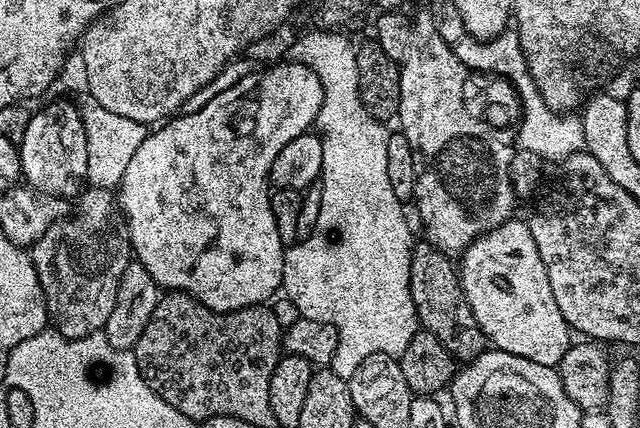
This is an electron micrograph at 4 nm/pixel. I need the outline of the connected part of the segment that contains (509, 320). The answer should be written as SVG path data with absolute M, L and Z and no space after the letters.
M510 218L465 249L461 264L459 260L463 294L486 341L496 351L517 354L543 366L557 366L571 345L571 329L563 314L559 314L543 258L539 258L528 223L517 219Z

